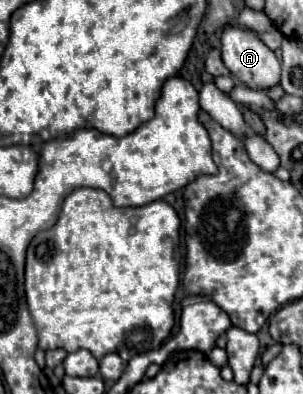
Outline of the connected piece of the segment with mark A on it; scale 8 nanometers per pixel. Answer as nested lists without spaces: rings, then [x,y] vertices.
[[[225,26],[221,32],[221,58],[223,64],[235,74],[241,82],[245,82],[249,88],[271,88],[279,84],[281,76],[281,62],[275,56],[275,52],[253,32],[247,28],[237,28],[237,26]]]

